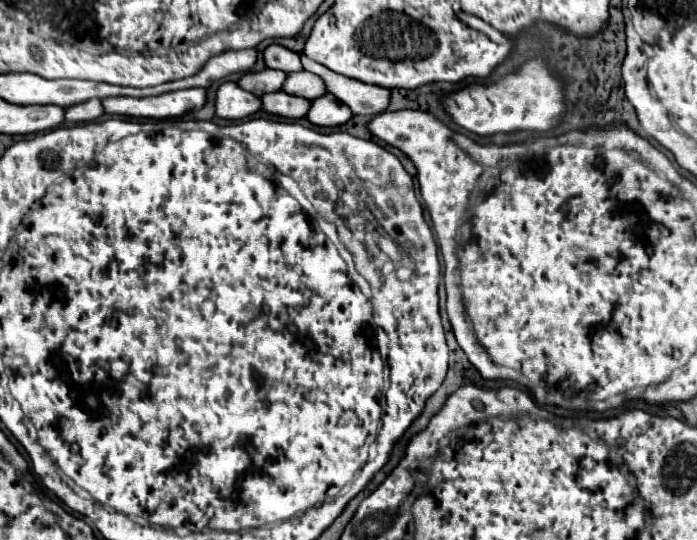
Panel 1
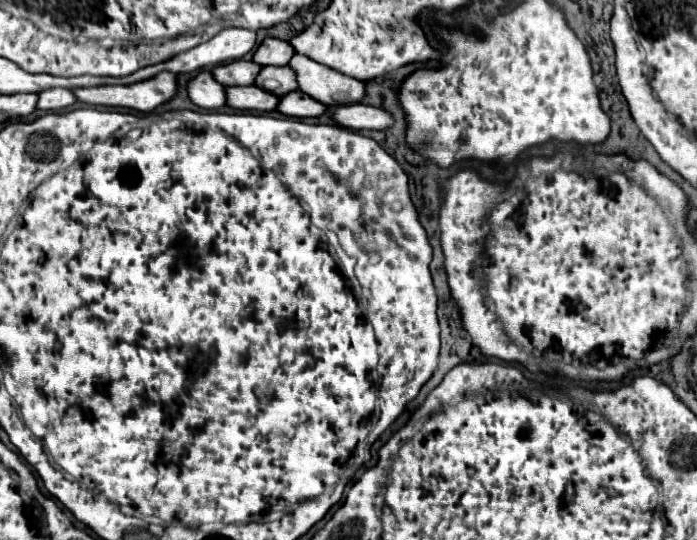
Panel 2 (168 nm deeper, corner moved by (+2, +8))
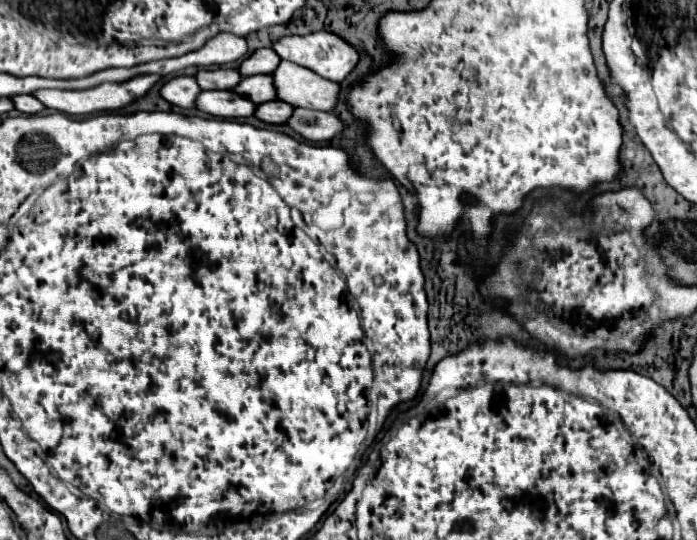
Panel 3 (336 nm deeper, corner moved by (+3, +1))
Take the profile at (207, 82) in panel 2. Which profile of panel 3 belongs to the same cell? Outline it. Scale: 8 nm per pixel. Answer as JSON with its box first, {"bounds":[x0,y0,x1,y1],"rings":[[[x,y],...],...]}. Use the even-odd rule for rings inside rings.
{"bounds":[159,77,201,109],"rings":[[[173,77],[171,81],[167,81],[161,87],[159,95],[165,101],[177,105],[177,107],[191,109],[191,107],[195,107],[195,99],[197,99],[199,91],[201,91],[201,87],[197,85],[195,79],[191,79],[191,77]]]}

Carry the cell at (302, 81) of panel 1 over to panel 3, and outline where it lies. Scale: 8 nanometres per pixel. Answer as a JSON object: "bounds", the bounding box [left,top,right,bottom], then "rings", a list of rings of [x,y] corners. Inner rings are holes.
{"bounds":[233,75,277,105],"rings":[[[249,75],[243,77],[235,87],[233,93],[251,99],[255,105],[273,101],[277,95],[273,93],[273,79],[269,75]]]}

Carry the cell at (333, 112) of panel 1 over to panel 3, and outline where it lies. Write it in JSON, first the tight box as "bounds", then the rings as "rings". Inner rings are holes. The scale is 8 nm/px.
{"bounds":[255,101,293,123],"rings":[[[269,101],[255,107],[255,117],[265,123],[285,123],[289,119],[289,113],[293,113],[293,107],[285,105],[285,101]]]}

